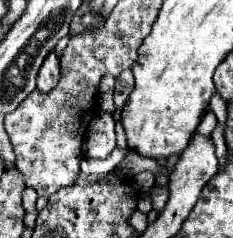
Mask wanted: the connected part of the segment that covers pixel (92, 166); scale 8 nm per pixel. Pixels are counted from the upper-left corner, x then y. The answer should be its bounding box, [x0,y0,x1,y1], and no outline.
[80,147,131,175]

